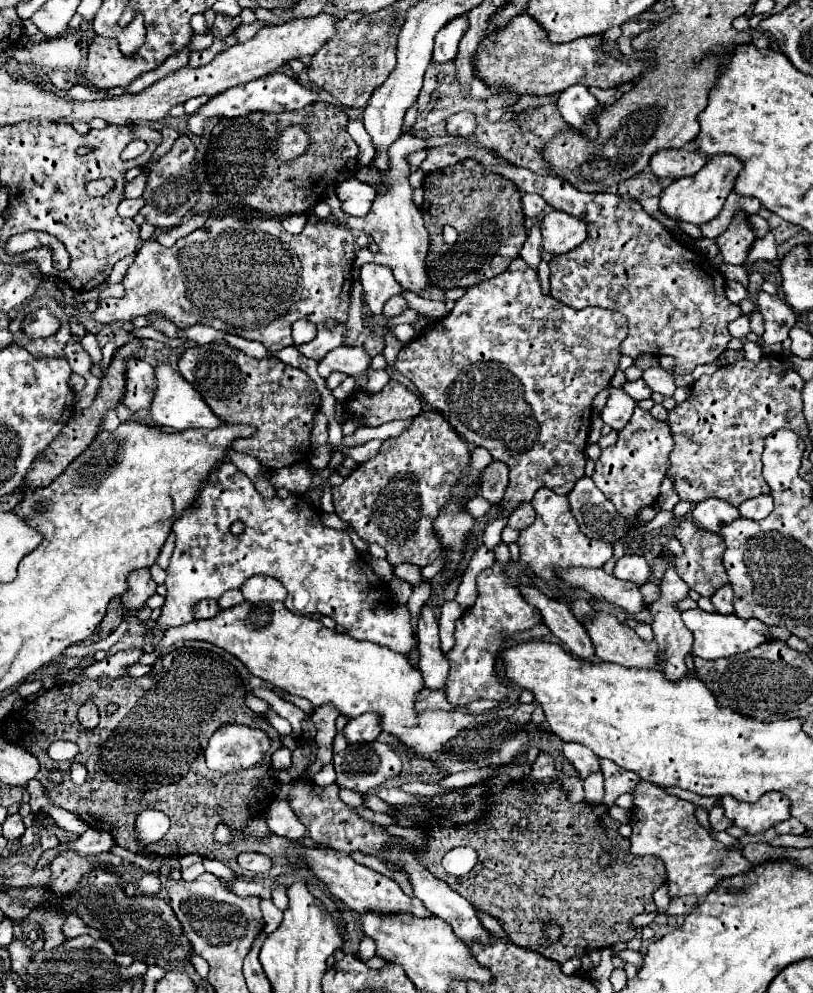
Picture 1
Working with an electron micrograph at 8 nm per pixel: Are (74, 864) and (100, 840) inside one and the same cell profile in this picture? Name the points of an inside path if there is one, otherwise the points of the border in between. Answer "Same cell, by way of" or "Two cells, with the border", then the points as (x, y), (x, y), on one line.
Two cells, with the border (50, 864), (53, 862), (53, 859), (55, 859), (55, 857), (57, 857), (59, 853), (67, 852), (70, 850), (77, 852), (79, 855), (86, 856)

